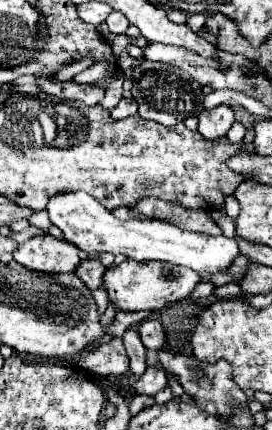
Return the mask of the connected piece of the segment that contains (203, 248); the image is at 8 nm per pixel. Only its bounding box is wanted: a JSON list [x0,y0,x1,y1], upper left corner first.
[46,191,240,281]

